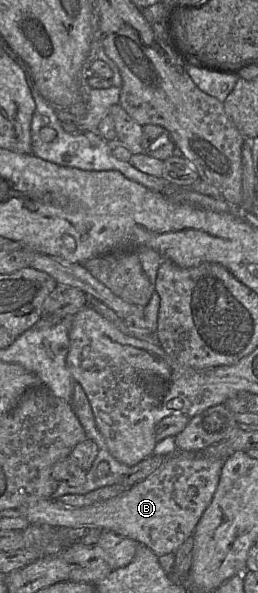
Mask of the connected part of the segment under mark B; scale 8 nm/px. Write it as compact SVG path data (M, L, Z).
M175 453L157 471L113 498L82 508L66 507L53 499L40 499L17 509L31 524L95 526L133 539L162 556L175 553L192 536L215 494L223 463L221 459L195 453Z

